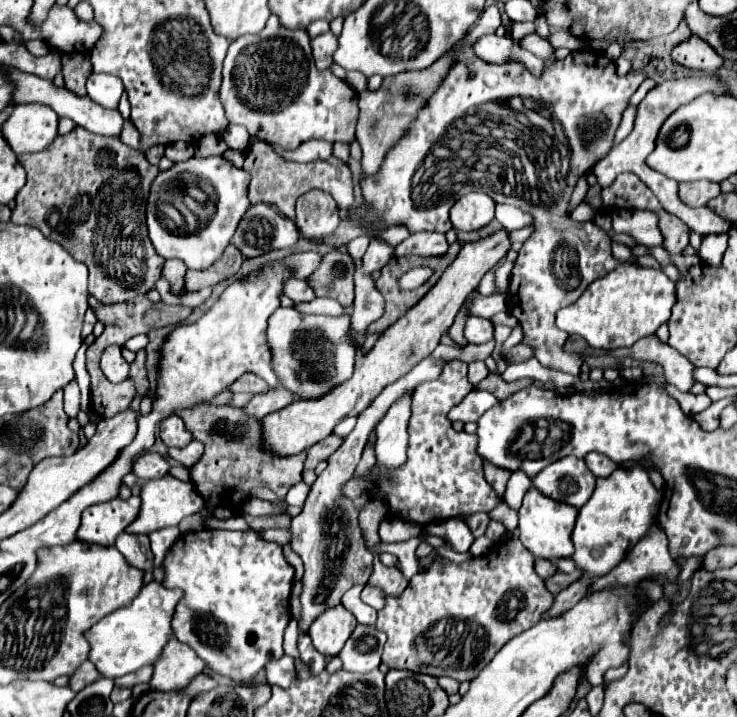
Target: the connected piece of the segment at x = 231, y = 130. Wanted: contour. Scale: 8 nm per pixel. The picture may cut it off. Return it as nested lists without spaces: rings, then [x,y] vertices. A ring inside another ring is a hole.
[[[230,124],[224,132],[224,142],[228,144],[228,148],[234,148],[234,150],[244,150],[246,144],[250,140],[250,134],[244,126],[238,126],[238,124]]]

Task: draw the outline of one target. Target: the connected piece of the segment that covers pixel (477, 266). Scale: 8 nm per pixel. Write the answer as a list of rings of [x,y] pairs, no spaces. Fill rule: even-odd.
[[[500,230],[484,240],[464,244],[456,260],[444,270],[444,274],[434,284],[434,288],[428,290],[428,294],[414,308],[410,308],[400,320],[396,320],[384,334],[380,334],[380,338],[376,340],[370,352],[366,352],[356,360],[356,368],[350,380],[338,384],[336,388],[332,388],[332,392],[320,398],[296,400],[286,408],[264,416],[262,418],[264,444],[272,452],[282,456],[298,454],[302,450],[308,450],[312,444],[324,440],[326,436],[330,436],[340,420],[364,412],[364,408],[368,408],[368,404],[372,404],[372,400],[388,384],[404,376],[412,366],[416,366],[416,362],[424,360],[424,356],[432,354],[432,350],[440,344],[442,334],[446,334],[448,328],[452,326],[466,296],[480,284],[482,276],[490,268],[494,268],[500,262],[500,258],[506,256],[508,250],[510,250],[510,238],[506,230]]]

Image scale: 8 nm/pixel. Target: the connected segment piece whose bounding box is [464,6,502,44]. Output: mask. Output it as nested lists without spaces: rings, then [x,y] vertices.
[[[490,6],[490,8],[486,8],[486,12],[482,14],[480,22],[476,24],[476,28],[464,36],[464,40],[466,40],[466,42],[470,42],[470,44],[474,44],[474,40],[476,40],[476,38],[480,38],[482,34],[496,32],[496,28],[498,28],[500,24],[502,24],[500,10],[498,10],[496,6]]]

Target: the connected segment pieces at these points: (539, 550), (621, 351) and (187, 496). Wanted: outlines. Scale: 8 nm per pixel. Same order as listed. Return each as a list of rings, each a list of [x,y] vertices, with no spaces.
[[[530,488],[526,492],[526,496],[524,496],[524,502],[522,502],[520,510],[518,510],[518,516],[520,516],[520,524],[518,524],[520,542],[536,558],[554,560],[554,558],[572,556],[574,554],[574,546],[572,546],[570,534],[574,530],[576,514],[578,514],[576,508],[572,508],[568,504],[560,504],[556,500],[548,500],[548,496],[544,496],[542,492],[536,492],[536,488]]]
[[[648,336],[644,340],[638,340],[632,348],[618,348],[612,350],[610,356],[618,358],[634,358],[640,362],[654,362],[664,368],[664,376],[670,384],[674,384],[680,392],[690,392],[690,388],[696,384],[694,380],[694,364],[686,360],[686,356],[680,356],[670,344],[662,342],[658,336]]]
[[[166,474],[160,480],[146,482],[144,488],[142,488],[140,498],[142,498],[140,516],[126,528],[126,532],[132,532],[132,534],[150,534],[150,532],[160,530],[160,528],[178,526],[182,518],[198,512],[204,506],[204,500],[196,492],[196,486],[192,482],[182,482],[182,480],[174,478],[172,474]]]

